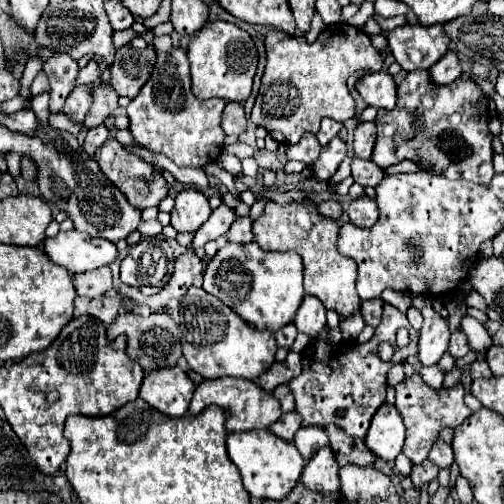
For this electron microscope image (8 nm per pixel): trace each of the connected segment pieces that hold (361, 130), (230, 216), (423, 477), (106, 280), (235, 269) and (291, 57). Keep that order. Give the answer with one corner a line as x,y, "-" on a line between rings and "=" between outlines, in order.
374,122
358,124
354,130
354,156
362,160
370,160
374,140
376,140
376,124
=
222,204
220,208
216,208
216,210
210,214
210,218
196,230
194,240
192,240
192,250
202,248
206,242
218,240
220,236
224,236
224,234
230,230
230,226
232,226
234,220
236,220
236,214
234,214
234,210
228,208
226,204
=
424,460
420,466
414,466
412,468
412,474
410,474
410,480
414,484
414,488
422,488
426,484
430,484
434,478
438,476
438,468
430,462
430,460
=
106,266
106,268
100,268
100,270
74,274
74,286
76,286
78,296
88,296
88,298
102,296
104,292
108,292
112,288
110,268
=
228,242
208,262
202,288
230,306
246,324
276,332
294,320
302,304
302,260
296,252
264,252
256,242
=
332,24
328,26
320,38
316,38
316,42
306,42
304,36
288,36
286,32
280,30
270,30
266,34
266,70
262,76
262,86
260,92
256,96
254,108
252,108
252,116
250,120
256,126
262,126
268,130
268,134
280,142
280,144
296,144
302,134
312,132
316,134
320,130
320,120
322,118
332,118
338,122
346,122
350,118
356,116
356,104
354,98
350,96
348,88
346,88
346,80
350,74
354,74
356,70
380,70
382,68
382,58
378,54
376,48
372,48
372,42
368,38
368,34
364,34
360,28
354,28
350,24

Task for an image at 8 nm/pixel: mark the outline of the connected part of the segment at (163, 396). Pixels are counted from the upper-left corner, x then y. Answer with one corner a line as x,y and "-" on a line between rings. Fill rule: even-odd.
178,366
144,374
140,398
166,416
184,416
194,394
194,384

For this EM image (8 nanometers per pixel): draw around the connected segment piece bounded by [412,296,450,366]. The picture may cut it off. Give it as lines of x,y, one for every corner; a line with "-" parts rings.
412,296
412,305
424,316
424,326
420,330
418,342
418,358
424,366
434,366
448,350
450,340
448,322
432,310
431,299
428,296

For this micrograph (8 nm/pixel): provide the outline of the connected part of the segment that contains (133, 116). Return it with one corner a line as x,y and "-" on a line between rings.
172,48
168,54
158,52
148,84
144,84
126,110
130,118
130,132
138,144
166,154
178,166
206,166
216,162
224,146
222,142
226,134
220,128
224,106
226,100
200,100
192,94
188,58
182,50

